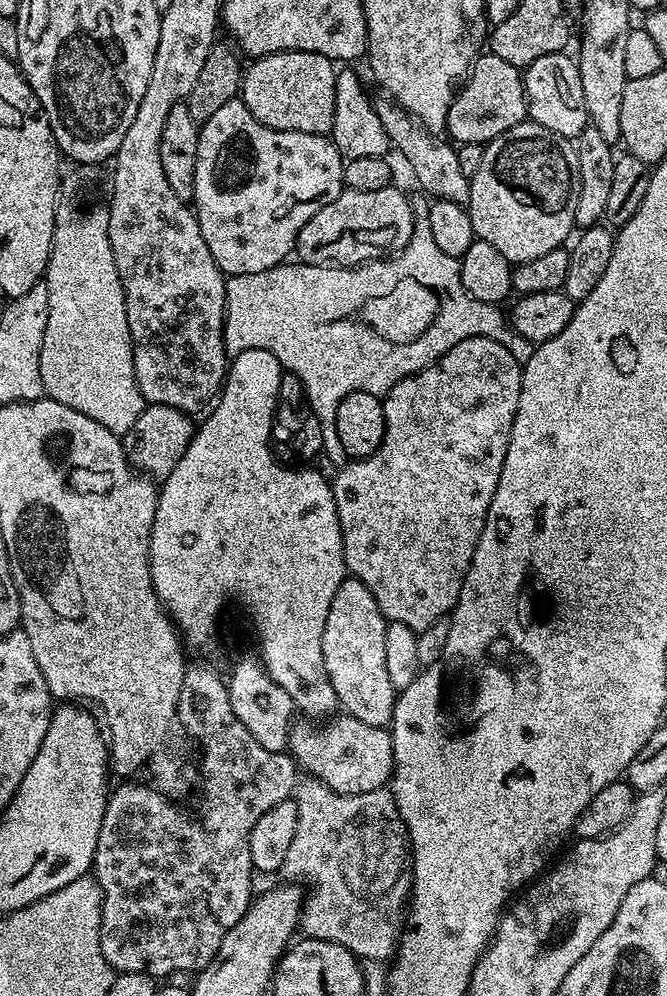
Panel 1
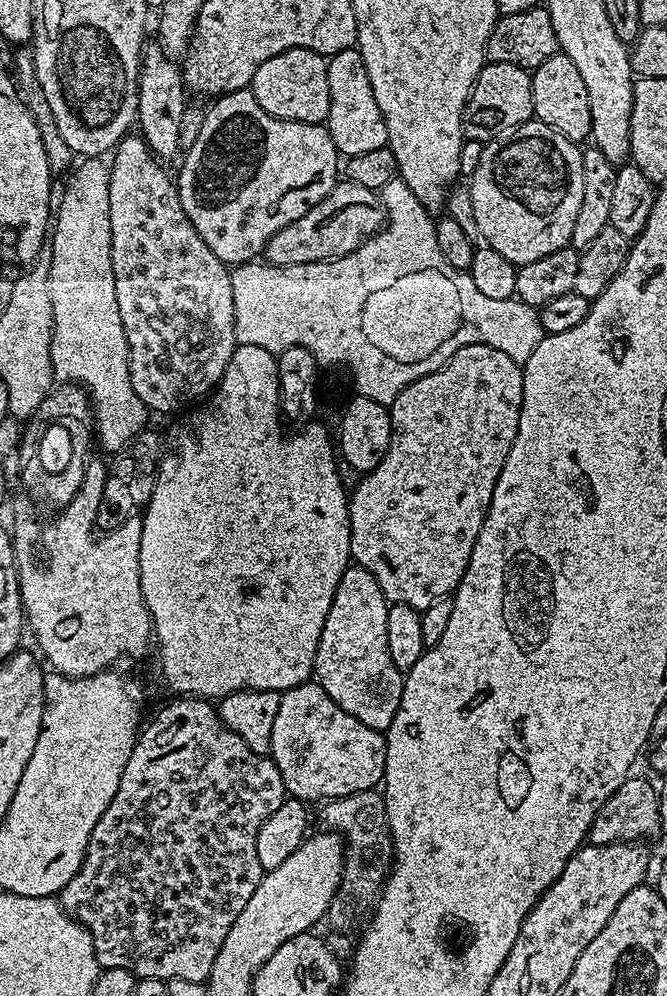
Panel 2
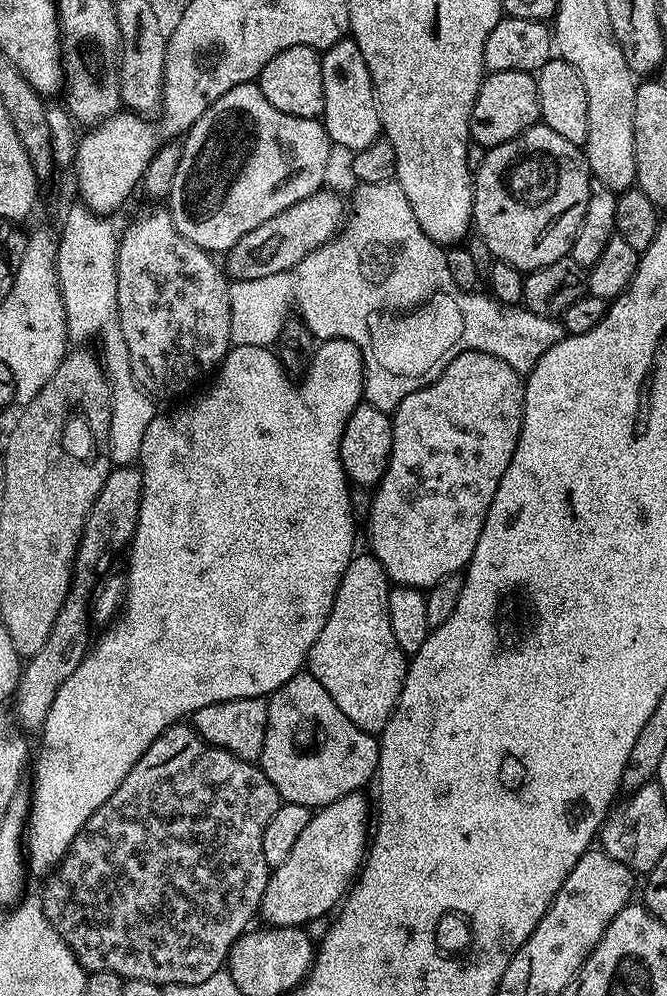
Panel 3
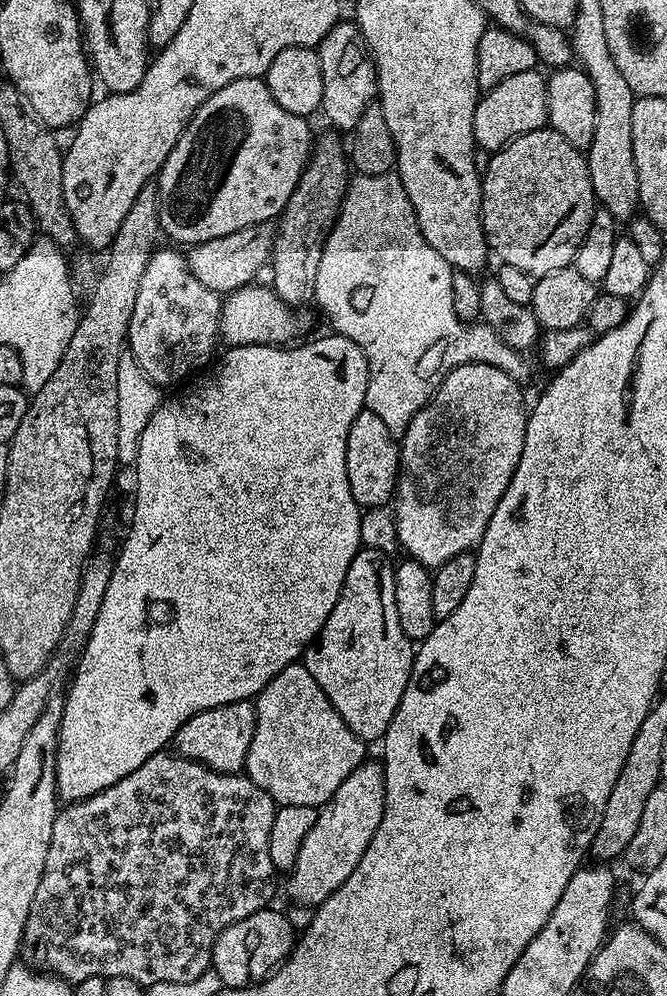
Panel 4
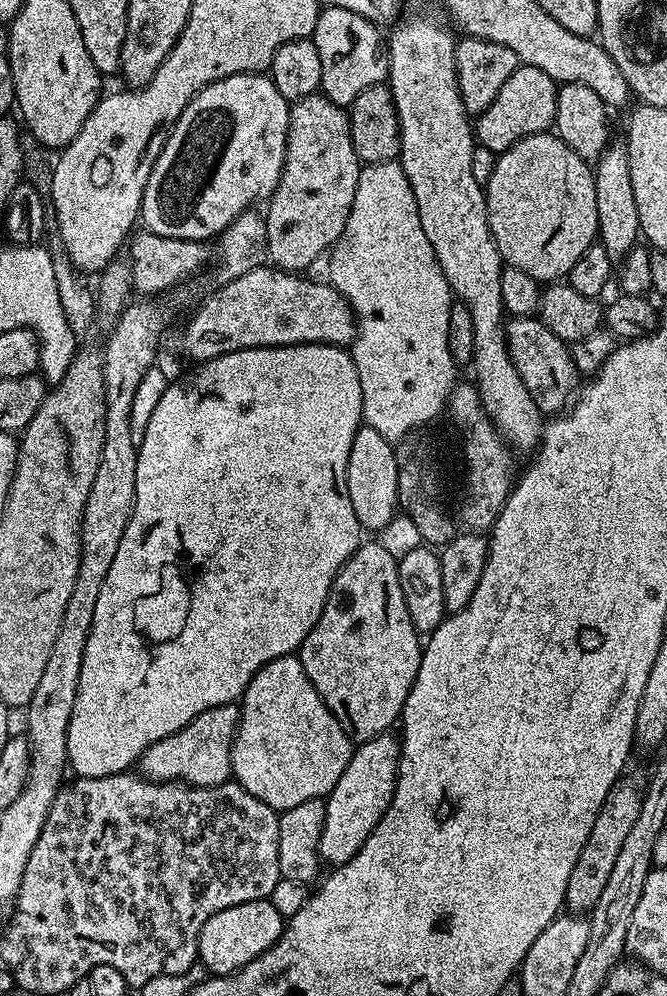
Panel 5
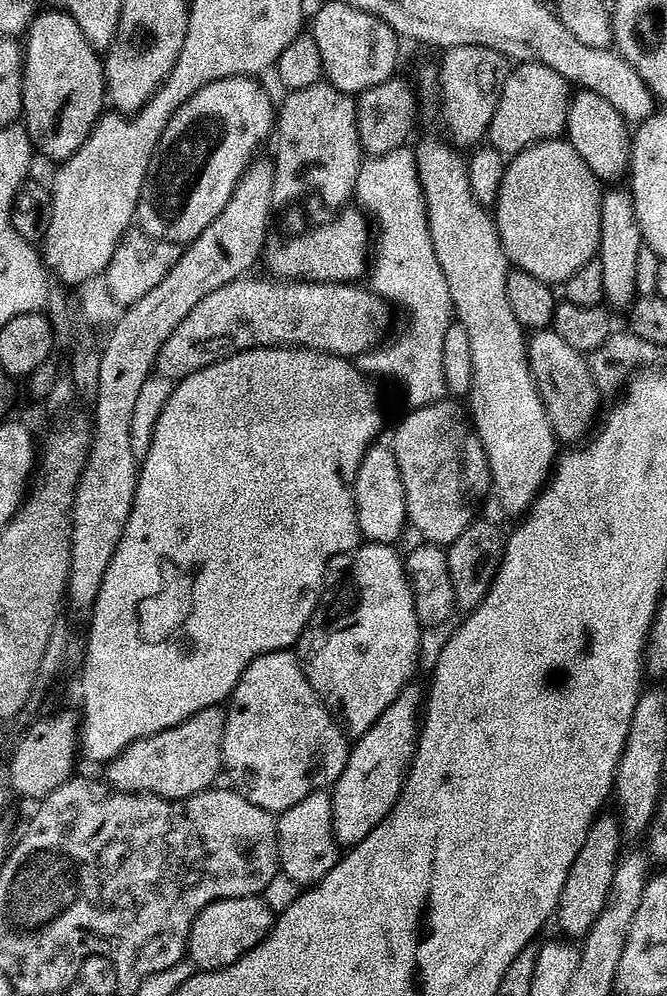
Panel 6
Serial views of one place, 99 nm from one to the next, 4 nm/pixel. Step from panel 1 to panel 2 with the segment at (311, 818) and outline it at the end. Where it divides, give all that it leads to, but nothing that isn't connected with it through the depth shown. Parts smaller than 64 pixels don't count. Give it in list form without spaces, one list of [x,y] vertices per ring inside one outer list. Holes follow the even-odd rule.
[[[379,791],[343,796],[327,801],[323,808],[323,827],[339,832],[344,839],[344,869],[336,897],[328,907],[326,920],[332,923],[333,929],[348,930],[364,911],[365,915],[375,905],[384,883],[388,881],[394,863],[392,831],[386,818],[384,797]]]

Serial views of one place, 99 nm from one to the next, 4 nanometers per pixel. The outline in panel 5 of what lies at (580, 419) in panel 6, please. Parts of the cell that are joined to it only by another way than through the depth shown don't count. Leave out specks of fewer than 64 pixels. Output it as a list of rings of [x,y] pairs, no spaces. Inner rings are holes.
[[[531,316],[509,319],[504,325],[504,337],[508,343],[510,362],[514,362],[514,370],[518,370],[518,378],[522,378],[536,409],[541,414],[563,413],[578,392],[578,373],[569,345],[554,335],[543,320]]]

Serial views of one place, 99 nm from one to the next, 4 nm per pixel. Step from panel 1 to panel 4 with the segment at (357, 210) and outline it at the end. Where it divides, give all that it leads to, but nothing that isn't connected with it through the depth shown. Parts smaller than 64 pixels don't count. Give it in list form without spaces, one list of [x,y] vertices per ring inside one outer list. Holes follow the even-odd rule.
[[[271,223],[246,226],[242,230],[234,230],[234,234],[222,234],[222,238],[210,238],[201,244],[191,245],[187,249],[188,269],[210,290],[217,294],[227,294],[238,288],[245,288],[253,283],[260,271],[265,271],[272,258],[272,241],[276,236],[276,228]]]

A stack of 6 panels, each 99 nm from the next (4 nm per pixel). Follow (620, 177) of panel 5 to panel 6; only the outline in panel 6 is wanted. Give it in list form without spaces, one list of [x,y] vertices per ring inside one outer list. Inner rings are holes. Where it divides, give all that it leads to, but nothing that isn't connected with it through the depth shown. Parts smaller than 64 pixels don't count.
[[[612,186],[600,198],[600,250],[598,259],[602,266],[602,290],[605,301],[613,309],[627,309],[636,296],[634,273],[638,263],[638,250],[642,247],[642,237],[638,218],[634,210],[634,198],[624,186]]]

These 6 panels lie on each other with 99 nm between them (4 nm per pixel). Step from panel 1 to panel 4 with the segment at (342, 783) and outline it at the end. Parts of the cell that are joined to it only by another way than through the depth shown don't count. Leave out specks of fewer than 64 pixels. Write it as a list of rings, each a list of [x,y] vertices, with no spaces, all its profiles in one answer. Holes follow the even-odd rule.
[[[303,662],[288,664],[286,670],[274,674],[265,688],[254,698],[256,705],[256,725],[254,726],[254,738],[250,742],[250,750],[246,754],[244,772],[256,783],[270,798],[280,806],[310,806],[319,809],[321,804],[327,802],[354,774],[354,770],[366,759],[365,741],[359,740],[342,722],[338,710],[322,694],[322,686],[314,682],[314,674],[306,670]]]

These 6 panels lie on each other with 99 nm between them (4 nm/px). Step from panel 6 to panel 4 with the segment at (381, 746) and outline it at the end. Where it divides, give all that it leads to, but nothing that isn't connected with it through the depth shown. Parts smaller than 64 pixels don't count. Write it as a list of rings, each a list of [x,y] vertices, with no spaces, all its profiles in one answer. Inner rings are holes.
[[[365,759],[354,774],[334,790],[332,797],[320,805],[314,826],[310,826],[310,834],[306,834],[287,877],[289,901],[315,906],[330,898],[330,894],[354,874],[354,866],[358,866],[362,854],[366,854],[366,846],[370,846],[370,838],[374,838],[374,830],[378,830],[378,822],[382,822],[385,806],[383,763],[379,759]]]

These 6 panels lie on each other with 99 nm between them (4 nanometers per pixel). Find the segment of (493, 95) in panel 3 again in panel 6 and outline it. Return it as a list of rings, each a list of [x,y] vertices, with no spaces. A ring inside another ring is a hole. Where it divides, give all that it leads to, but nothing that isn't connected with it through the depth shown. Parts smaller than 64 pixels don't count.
[[[517,63],[502,86],[502,98],[498,98],[494,118],[490,118],[487,143],[511,158],[541,140],[557,139],[568,127],[569,99],[570,85],[558,70],[550,70],[550,66],[541,64]]]

